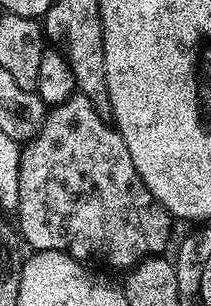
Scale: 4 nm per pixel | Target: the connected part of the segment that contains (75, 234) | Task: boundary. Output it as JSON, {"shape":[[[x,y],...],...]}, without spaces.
{"shape":[[[76,91],[72,97],[65,99],[65,103],[54,106],[44,116],[43,126],[38,136],[34,140],[22,146],[20,155],[20,201],[17,208],[17,230],[20,238],[32,250],[38,251],[61,251],[65,255],[69,255],[74,261],[84,263],[92,263],[91,261],[100,261],[103,265],[108,265],[111,269],[123,269],[122,271],[130,271],[135,266],[140,265],[142,261],[146,261],[149,257],[157,257],[166,254],[168,251],[167,244],[171,241],[171,224],[173,218],[167,212],[166,207],[161,204],[153,203],[153,198],[145,187],[145,183],[141,179],[141,175],[137,175],[137,167],[133,167],[133,159],[129,156],[129,147],[125,147],[125,139],[121,139],[119,130],[114,124],[109,123],[105,119],[101,119],[101,115],[97,115],[97,111],[93,107],[93,103],[89,103],[89,99],[85,99],[85,95]]]}

